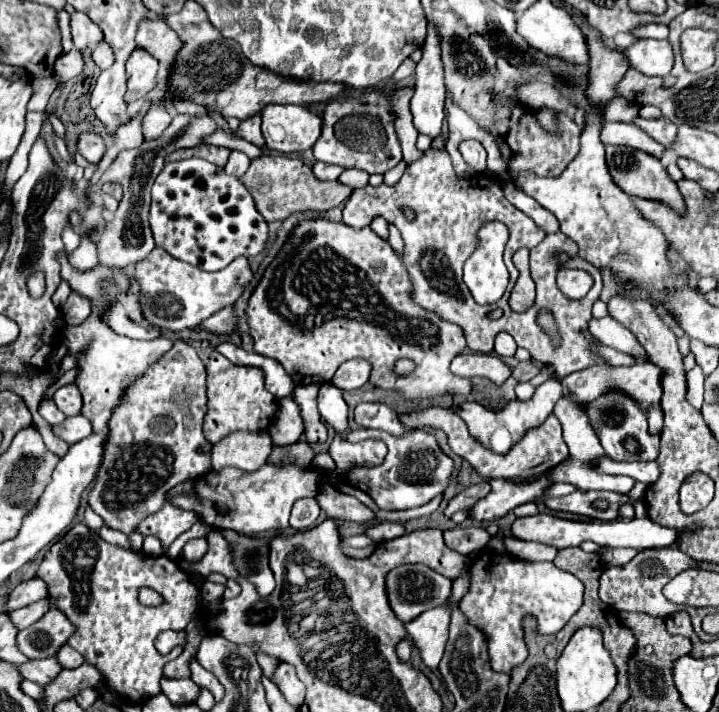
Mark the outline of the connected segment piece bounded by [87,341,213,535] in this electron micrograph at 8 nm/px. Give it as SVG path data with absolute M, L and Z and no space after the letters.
M175 341L173 347L165 355L161 355L157 363L153 363L143 375L139 375L135 383L127 385L121 403L115 407L107 423L107 443L103 449L103 463L99 467L95 485L87 497L91 509L103 517L105 525L123 531L127 535L133 533L139 519L161 509L165 493L169 489L183 483L185 479L207 475L213 469L211 443L203 437L201 431L203 415L207 411L205 403L207 403L205 365L199 359L197 351L185 341Z

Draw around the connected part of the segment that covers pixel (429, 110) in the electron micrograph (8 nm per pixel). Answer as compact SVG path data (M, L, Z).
M429 25L427 39L423 43L423 59L417 63L415 69L415 95L411 99L411 113L413 113L413 123L419 133L431 135L435 139L441 133L441 125L445 119L445 83L443 83L443 65L439 57L439 37L435 35L435 29Z

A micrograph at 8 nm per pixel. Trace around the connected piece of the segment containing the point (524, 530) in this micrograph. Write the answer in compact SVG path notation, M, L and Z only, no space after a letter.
M533 515L533 517L521 517L515 519L511 525L511 533L517 539L523 541L539 541L545 545L551 545L555 549L563 547L579 547L583 541L593 541L599 547L633 547L633 549L651 549L651 547L665 547L665 545L675 545L675 537L679 535L677 531L669 527L661 527L657 523L651 523L647 517L643 519L631 519L631 521L569 521L569 519L559 519L555 515Z

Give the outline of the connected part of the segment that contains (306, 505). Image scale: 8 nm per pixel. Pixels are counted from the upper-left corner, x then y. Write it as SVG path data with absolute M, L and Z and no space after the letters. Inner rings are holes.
M299 499L291 511L291 527L293 529L309 529L319 517L319 507L315 499Z

